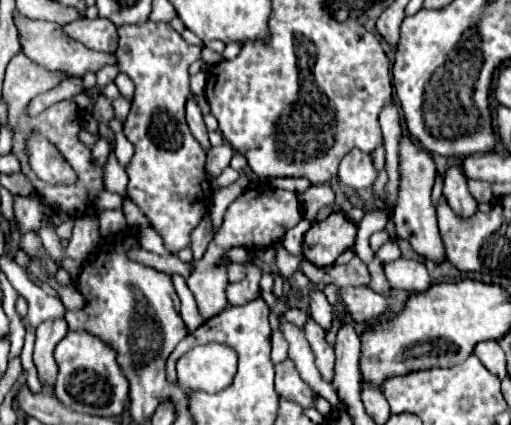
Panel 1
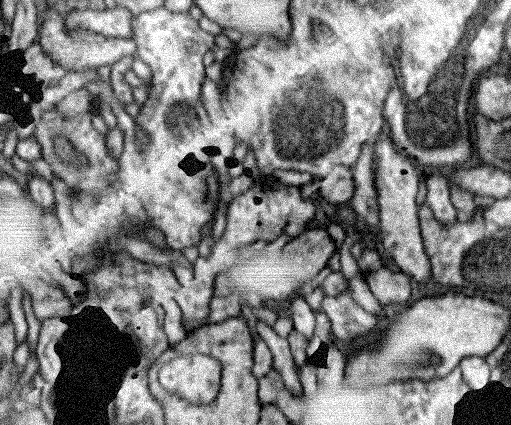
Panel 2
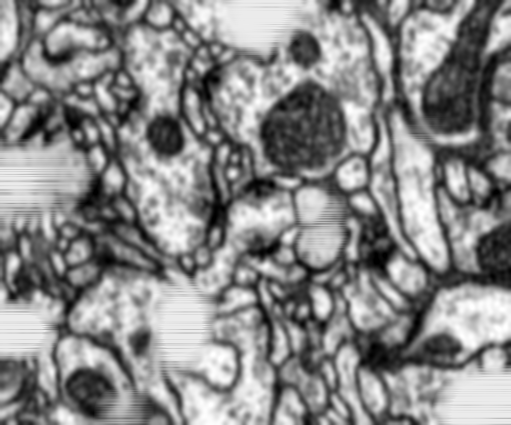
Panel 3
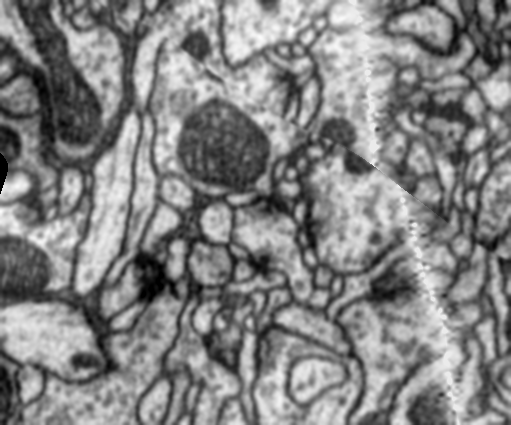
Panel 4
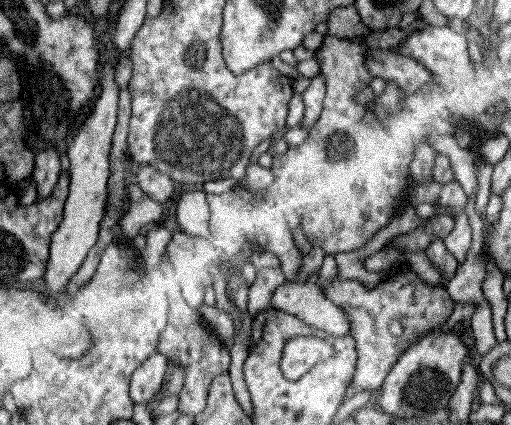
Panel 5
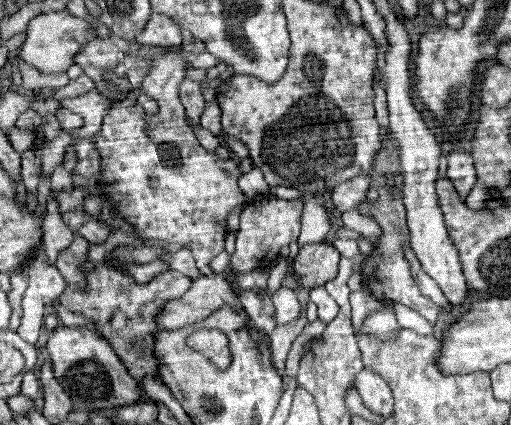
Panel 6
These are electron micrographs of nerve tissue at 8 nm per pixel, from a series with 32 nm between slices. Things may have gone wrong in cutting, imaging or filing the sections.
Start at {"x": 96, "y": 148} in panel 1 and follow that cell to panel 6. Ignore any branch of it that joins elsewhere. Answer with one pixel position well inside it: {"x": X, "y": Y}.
{"x": 87, "y": 161}

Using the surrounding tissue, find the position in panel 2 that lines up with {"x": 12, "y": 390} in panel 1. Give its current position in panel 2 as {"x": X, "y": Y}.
{"x": 17, "y": 385}

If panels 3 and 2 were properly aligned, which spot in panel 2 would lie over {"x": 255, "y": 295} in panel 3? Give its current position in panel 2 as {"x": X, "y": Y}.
{"x": 238, "y": 308}

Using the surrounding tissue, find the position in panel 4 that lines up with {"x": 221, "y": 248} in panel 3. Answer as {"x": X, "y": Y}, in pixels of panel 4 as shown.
{"x": 305, "y": 265}

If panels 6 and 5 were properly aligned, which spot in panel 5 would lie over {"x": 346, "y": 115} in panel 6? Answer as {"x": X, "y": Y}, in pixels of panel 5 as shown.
{"x": 161, "y": 107}

